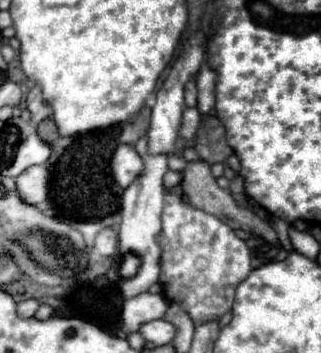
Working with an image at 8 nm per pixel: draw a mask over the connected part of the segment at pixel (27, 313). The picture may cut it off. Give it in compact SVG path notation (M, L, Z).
M37 299L21 301L21 303L17 305L17 315L19 315L19 317L23 317L23 319L33 317L33 315L35 315L35 311L37 311L37 307L39 307L39 301L37 301Z

